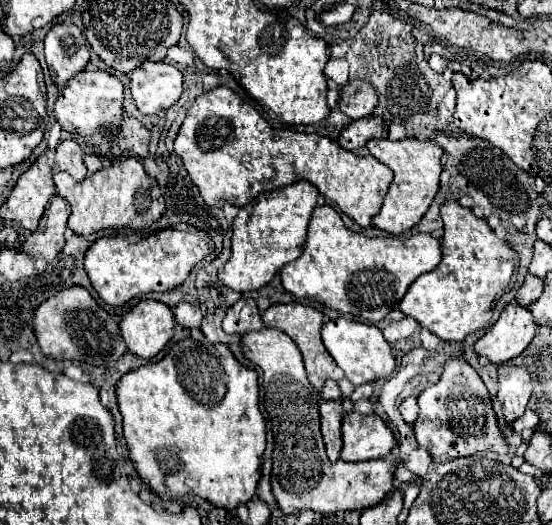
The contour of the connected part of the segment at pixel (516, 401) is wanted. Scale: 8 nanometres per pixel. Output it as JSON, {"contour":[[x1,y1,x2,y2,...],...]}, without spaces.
{"contour":[[499,365,499,401,507,421,515,421,525,413,527,401,533,393,531,375,523,367]]}

